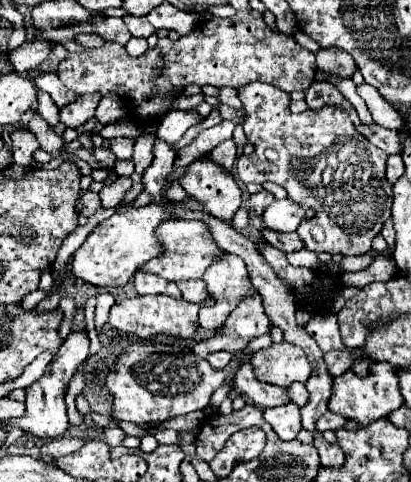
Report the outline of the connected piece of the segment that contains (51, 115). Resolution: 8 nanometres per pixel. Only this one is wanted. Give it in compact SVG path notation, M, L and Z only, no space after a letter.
M38 91L38 113L40 113L40 117L42 117L50 127L56 127L56 125L60 123L58 109L56 109L56 105L50 101L50 95L44 93L44 91Z

